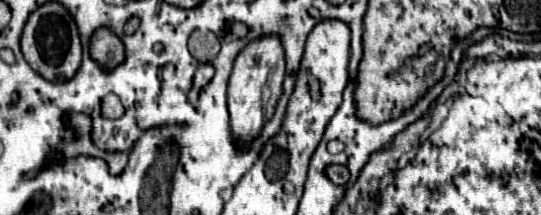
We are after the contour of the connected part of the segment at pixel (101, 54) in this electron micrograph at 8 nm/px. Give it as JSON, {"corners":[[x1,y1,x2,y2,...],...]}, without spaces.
{"corners":[[105,27,97,29,91,37,91,57,101,67,115,69,117,65,121,65,125,61,125,49,123,49,121,39]]}

